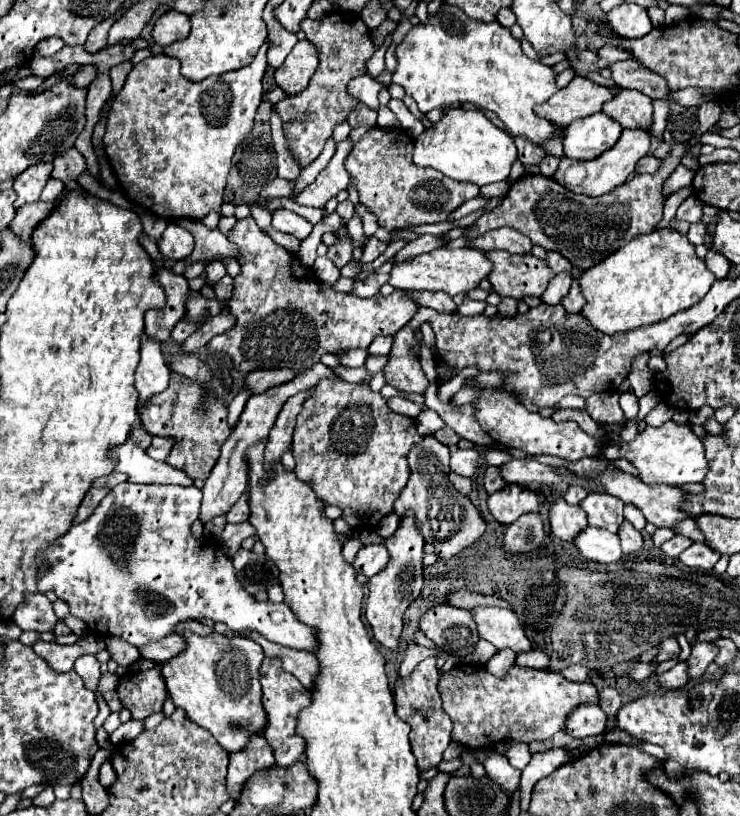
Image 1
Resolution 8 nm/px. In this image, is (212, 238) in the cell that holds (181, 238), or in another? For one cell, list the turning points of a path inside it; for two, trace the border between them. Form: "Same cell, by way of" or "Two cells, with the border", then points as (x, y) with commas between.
Two cells, with the border (174, 221), (187, 229), (187, 231), (190, 231), (194, 237), (195, 248), (191, 255), (184, 260)

